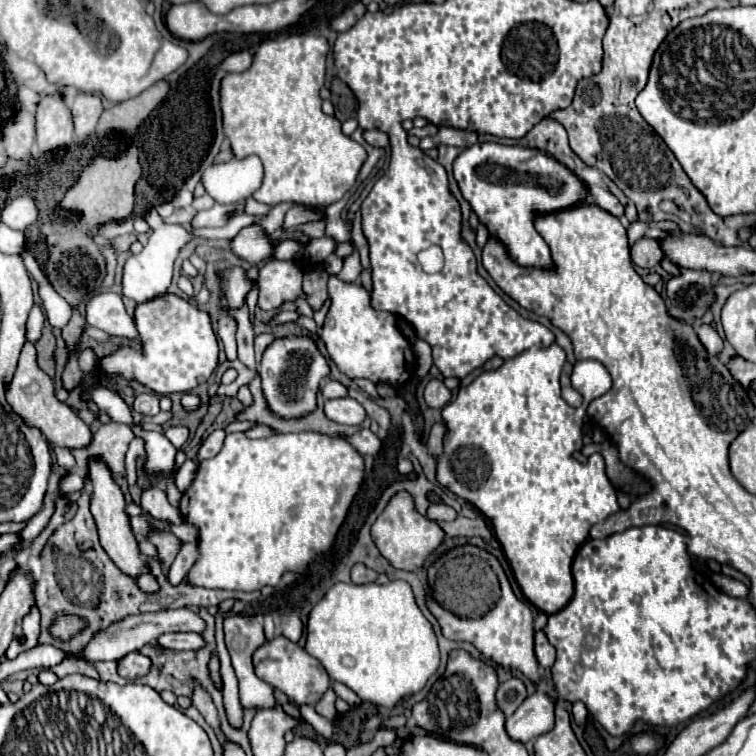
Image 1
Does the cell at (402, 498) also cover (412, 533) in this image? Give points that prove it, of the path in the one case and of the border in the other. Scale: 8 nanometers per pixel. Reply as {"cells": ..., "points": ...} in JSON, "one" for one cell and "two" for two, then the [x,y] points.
{"cells":"one","points":[[405,516]]}

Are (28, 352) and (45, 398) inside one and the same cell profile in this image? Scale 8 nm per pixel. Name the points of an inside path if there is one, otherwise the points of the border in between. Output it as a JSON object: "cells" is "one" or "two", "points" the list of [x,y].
{"cells":"one","points":[[41,382]]}

